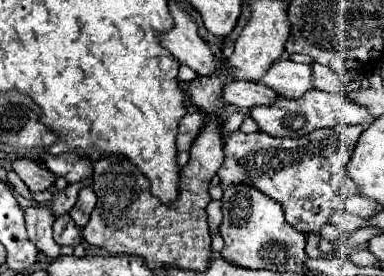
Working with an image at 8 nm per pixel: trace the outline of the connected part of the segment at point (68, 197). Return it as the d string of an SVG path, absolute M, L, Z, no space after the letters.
M87 179L87 183L71 183L67 185L65 189L61 189L57 195L55 195L55 205L51 205L51 209L55 211L55 215L63 215L63 213L69 213L69 209L75 205L77 201L77 195L79 191L85 187L85 185L91 185L91 181Z

